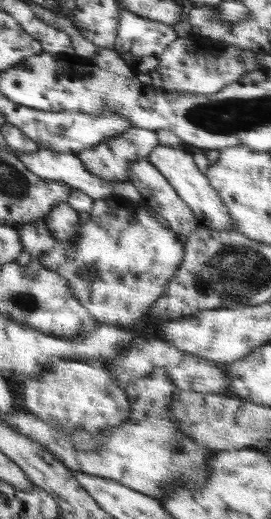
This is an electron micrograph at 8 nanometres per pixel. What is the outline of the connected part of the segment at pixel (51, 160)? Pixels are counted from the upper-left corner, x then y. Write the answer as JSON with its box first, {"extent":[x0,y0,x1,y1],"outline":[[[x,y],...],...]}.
{"extent":[17,149,143,217],"outline":[[[37,149],[30,153],[17,154],[17,157],[29,171],[41,177],[41,179],[59,180],[67,183],[72,188],[72,191],[67,197],[66,203],[82,217],[90,213],[94,200],[101,200],[110,196],[128,199],[135,203],[140,203],[143,200],[137,188],[128,180],[105,181],[105,179],[95,176],[89,169],[85,168],[83,161],[73,152],[62,153],[55,151],[55,149]]]}

